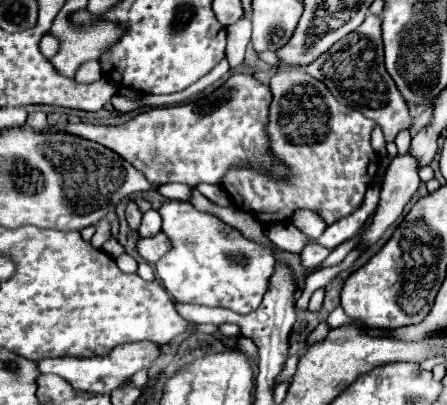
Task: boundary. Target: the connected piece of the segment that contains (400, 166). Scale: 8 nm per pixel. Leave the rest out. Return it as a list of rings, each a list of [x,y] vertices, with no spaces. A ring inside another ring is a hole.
[[[408,153],[392,157],[380,185],[378,211],[372,219],[372,225],[362,235],[362,245],[368,247],[382,237],[382,233],[400,217],[400,213],[404,211],[406,203],[410,201],[418,185],[420,177],[418,177],[416,159],[412,159],[412,155]]]

